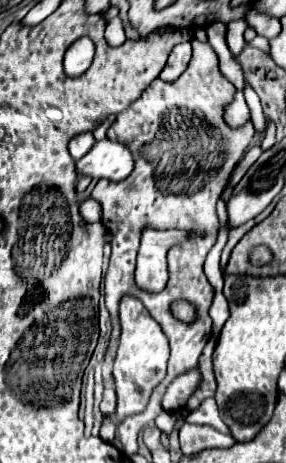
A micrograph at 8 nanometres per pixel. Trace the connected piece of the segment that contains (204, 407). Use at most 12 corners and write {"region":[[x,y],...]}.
{"region":[[207,398],[185,420],[209,424],[215,430],[229,432],[213,398]]}

